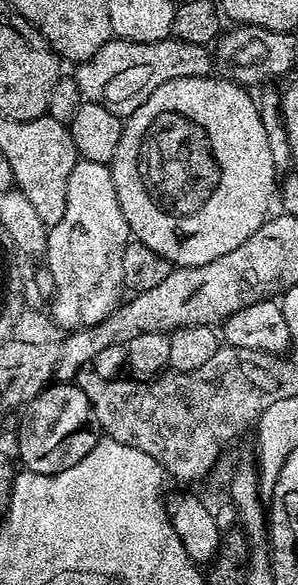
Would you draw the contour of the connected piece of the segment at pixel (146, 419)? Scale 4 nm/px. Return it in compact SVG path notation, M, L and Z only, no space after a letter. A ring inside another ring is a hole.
M221 344L215 356L211 356L211 360L207 360L200 368L191 372L166 372L149 382L126 380L124 377L104 378L92 368L86 368L77 373L75 384L87 392L87 400L91 400L91 408L104 437L113 438L119 444L127 444L131 448L139 448L139 452L147 452L172 477L174 474L183 482L197 482L212 472L225 445L232 438L239 437L248 426L250 429L258 420L259 414L255 408L257 394L252 378L247 375L247 365L255 358L248 351L249 348Z

